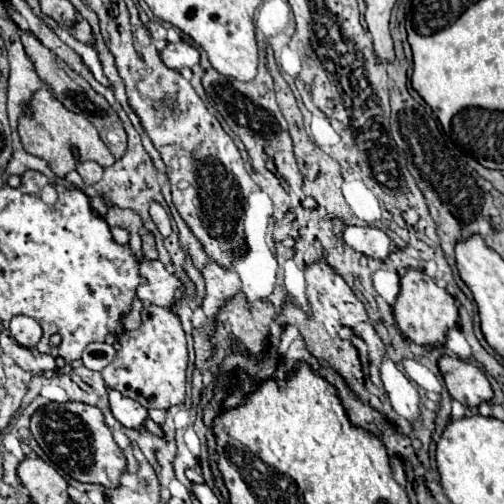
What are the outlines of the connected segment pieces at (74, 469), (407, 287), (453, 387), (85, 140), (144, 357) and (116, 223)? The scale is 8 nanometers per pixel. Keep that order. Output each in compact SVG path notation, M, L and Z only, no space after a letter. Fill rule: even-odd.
M48 403L32 417L30 431L54 467L82 483L96 483L108 489L120 485L120 475L126 469L126 457L116 445L112 431L104 423L100 409L86 403Z
M408 269L400 277L400 295L394 303L394 319L402 335L412 339L416 345L440 347L444 345L448 331L458 325L458 307L454 297L446 289L438 287L434 279L422 271Z
M444 355L438 367L446 381L448 393L452 395L452 399L460 401L462 405L470 409L478 409L482 401L490 401L494 397L490 381L476 365Z
M46 85L32 97L28 115L20 117L20 121L18 121L18 131L22 137L24 149L32 155L46 159L50 169L58 177L66 177L70 171L74 171L78 167L78 163L84 163L84 161L96 161L102 167L108 167L114 163L114 157L108 151L108 147L104 145L104 141L100 139L96 127L82 115L68 111L50 93L50 89Z
M146 305L142 325L134 331L126 331L118 341L122 347L116 353L116 359L102 371L106 389L120 391L146 409L168 409L184 403L188 347L182 323L170 309Z
M110 205L108 207L108 213L106 213L106 223L110 227L124 227L130 231L130 247L136 255L136 259L140 261L142 259L142 251L140 251L140 227L142 227L142 219L138 217L138 213L134 213L132 209L118 209L116 205Z

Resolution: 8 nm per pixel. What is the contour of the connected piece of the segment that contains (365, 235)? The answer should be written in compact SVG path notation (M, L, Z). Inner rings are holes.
M350 225L344 231L344 241L354 251L358 251L358 253L362 253L366 257L378 259L378 261L384 261L390 255L390 243L392 241L384 231L380 231L376 227Z

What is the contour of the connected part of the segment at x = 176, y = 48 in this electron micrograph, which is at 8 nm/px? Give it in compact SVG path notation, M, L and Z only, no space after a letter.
M180 41L180 43L168 43L168 47L162 51L162 61L170 69L182 69L182 67L194 67L200 63L200 53L196 47Z

